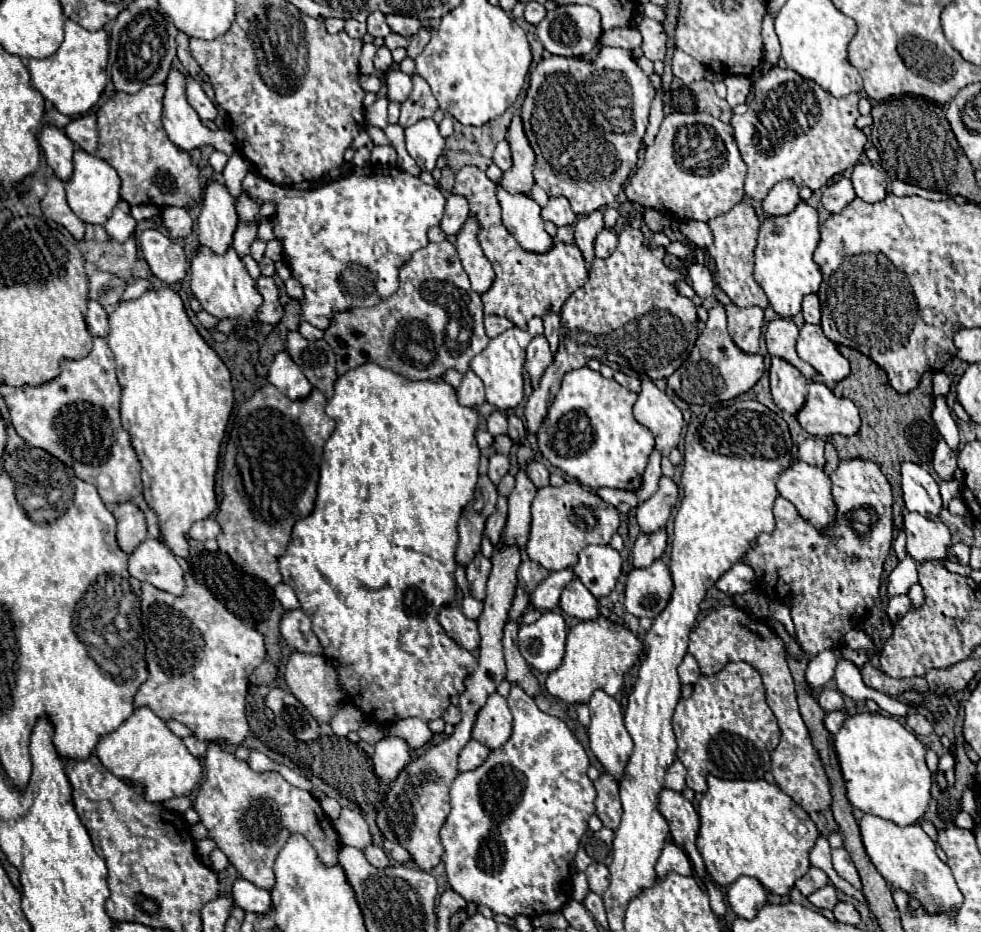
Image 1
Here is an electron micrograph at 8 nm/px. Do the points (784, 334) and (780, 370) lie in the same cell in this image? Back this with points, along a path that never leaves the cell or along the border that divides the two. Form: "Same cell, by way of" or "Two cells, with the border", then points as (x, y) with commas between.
Two cells, with the border (772, 356), (780, 357), (781, 359), (784, 359), (785, 361), (791, 363), (793, 367), (796, 367), (807, 378), (808, 382)

